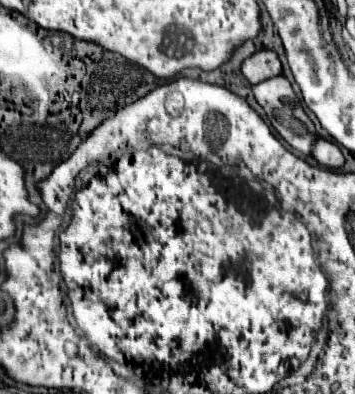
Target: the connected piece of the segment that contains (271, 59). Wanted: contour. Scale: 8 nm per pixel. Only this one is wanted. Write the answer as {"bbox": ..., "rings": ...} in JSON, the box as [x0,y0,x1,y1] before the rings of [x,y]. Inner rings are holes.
{"bbox":[241,50,281,84],"rings":[[[257,50],[249,58],[243,60],[241,72],[251,84],[257,84],[257,82],[263,82],[267,78],[279,76],[281,62],[273,50]]]}

